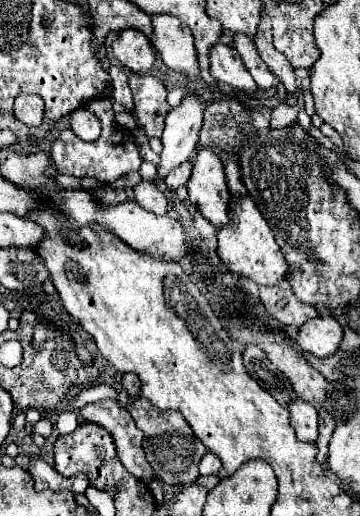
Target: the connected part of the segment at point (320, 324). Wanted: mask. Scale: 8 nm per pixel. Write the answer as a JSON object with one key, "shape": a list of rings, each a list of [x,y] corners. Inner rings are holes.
{"shape":[[[333,317],[309,319],[297,333],[297,345],[317,357],[329,357],[339,349],[343,327]]]}

